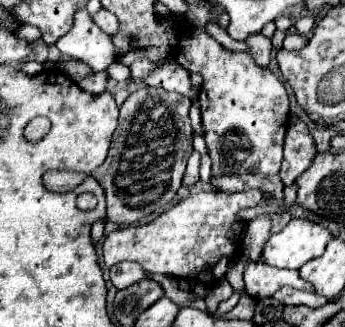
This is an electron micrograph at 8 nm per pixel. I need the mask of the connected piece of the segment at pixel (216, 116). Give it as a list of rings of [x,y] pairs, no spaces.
[[[195,28],[185,36],[181,50],[177,52],[177,62],[203,76],[199,104],[207,150],[213,158],[211,184],[223,192],[259,188],[263,194],[271,196],[269,208],[253,206],[239,212],[237,218],[249,222],[257,214],[271,214],[271,234],[280,232],[283,224],[291,220],[289,212],[277,214],[277,208],[283,202],[283,182],[277,174],[283,160],[283,138],[289,118],[289,98],[283,82],[271,70],[257,66],[249,54],[223,48],[201,28]]]

